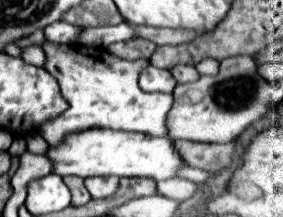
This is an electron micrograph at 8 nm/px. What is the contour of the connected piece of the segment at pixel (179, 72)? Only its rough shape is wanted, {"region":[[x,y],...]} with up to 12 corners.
{"region":[[175,66],[171,74],[179,84],[199,78],[191,66]]}

